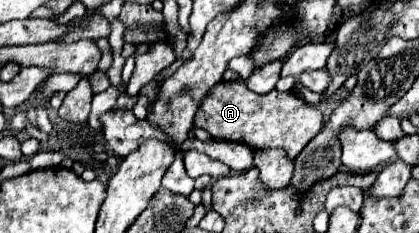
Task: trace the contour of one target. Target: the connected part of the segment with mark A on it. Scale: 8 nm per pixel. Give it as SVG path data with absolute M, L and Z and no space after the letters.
M240 81L216 83L212 87L212 93L206 93L204 101L200 101L194 123L196 127L206 129L212 139L236 143L242 141L252 149L284 147L290 159L294 159L324 125L322 113L316 107L300 101L294 93L272 91L268 95L258 95L248 91Z

